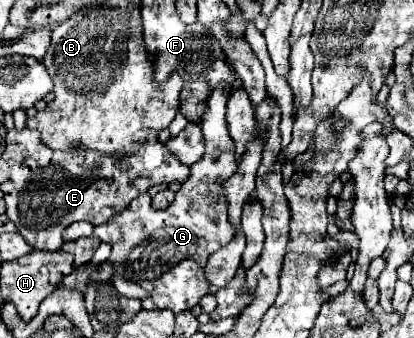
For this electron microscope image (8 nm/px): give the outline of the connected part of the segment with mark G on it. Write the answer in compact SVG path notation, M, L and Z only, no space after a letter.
M218 84L208 98L208 108L200 122L206 152L200 162L190 166L190 178L182 182L174 204L170 204L166 210L154 210L152 198L147 193L130 202L126 210L118 212L110 222L94 230L102 242L112 246L108 262L76 268L64 278L60 288L78 290L85 295L88 282L110 282L114 276L120 276L146 288L160 310L168 308L178 314L192 310L200 302L210 288L204 276L208 256L234 238L234 228L228 222L226 200L222 196L224 182L238 168L234 158L234 142L226 126L226 100L228 96L224 94L224 84Z

